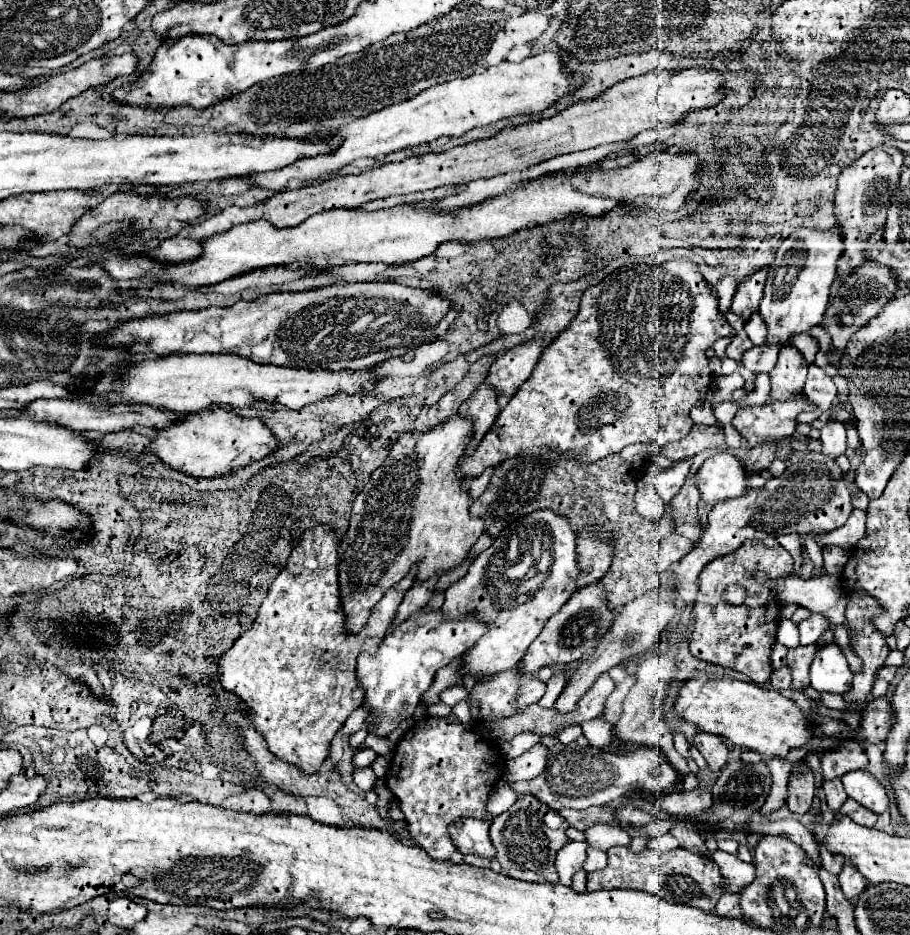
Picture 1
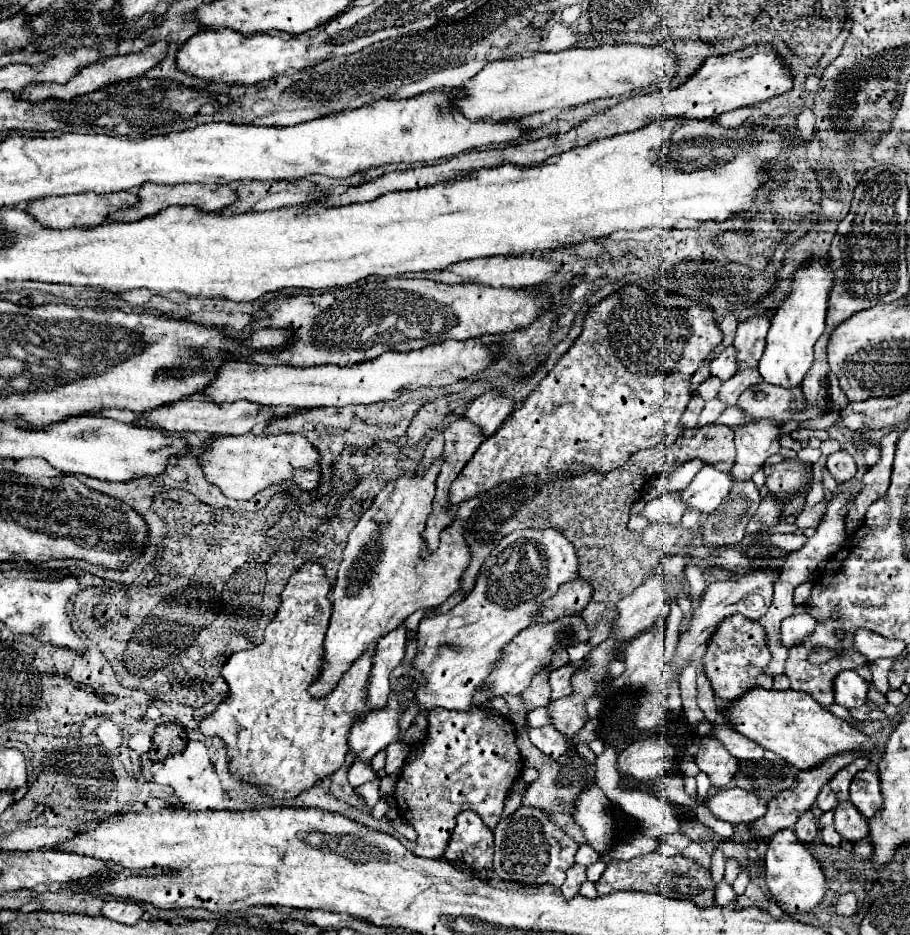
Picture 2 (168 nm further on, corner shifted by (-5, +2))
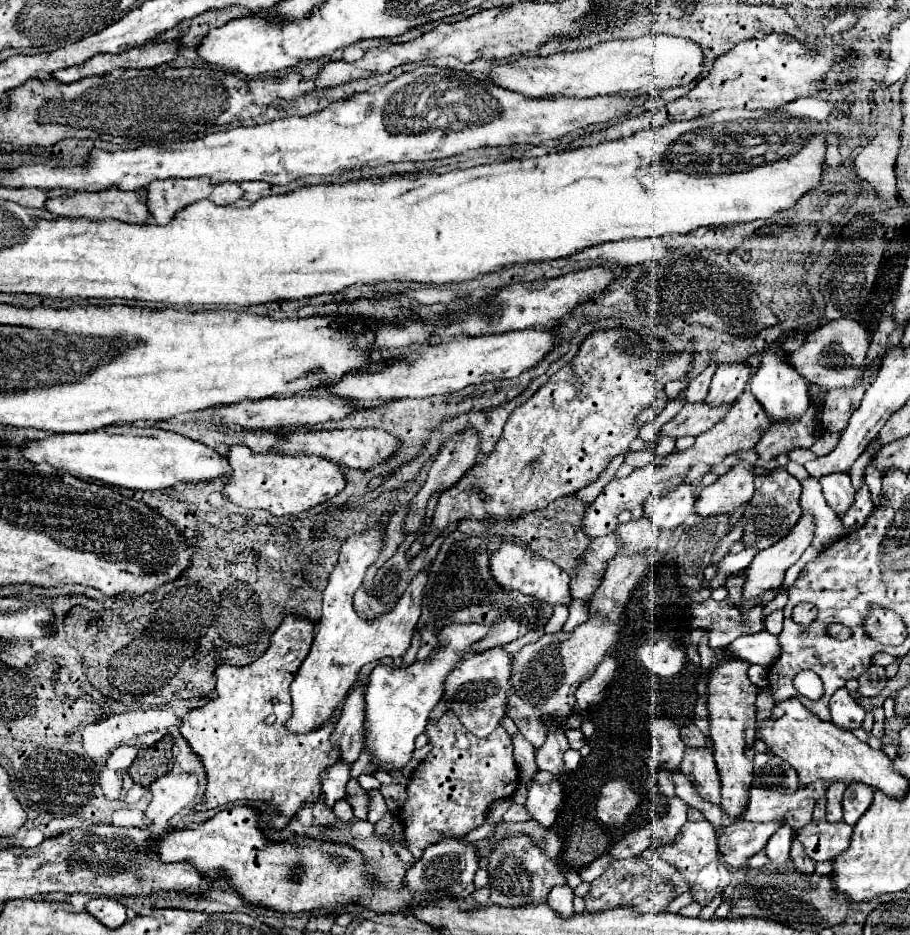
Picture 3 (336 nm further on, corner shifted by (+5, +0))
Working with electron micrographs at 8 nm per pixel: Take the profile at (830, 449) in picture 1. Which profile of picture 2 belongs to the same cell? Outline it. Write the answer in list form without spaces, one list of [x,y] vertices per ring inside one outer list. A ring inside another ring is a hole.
[[[840,449],[840,451],[832,453],[832,455],[828,455],[826,467],[828,467],[830,473],[836,477],[838,483],[852,479],[854,473],[856,473],[856,469],[858,469],[856,463],[854,463],[854,459],[852,459],[844,449]]]

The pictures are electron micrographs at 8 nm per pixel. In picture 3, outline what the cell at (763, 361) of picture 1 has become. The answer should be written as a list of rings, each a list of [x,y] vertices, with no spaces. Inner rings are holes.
[[[704,403],[684,405],[684,407],[674,415],[672,421],[668,421],[666,425],[662,425],[660,435],[674,437],[674,439],[688,437],[688,435],[698,437],[698,435],[702,435],[704,431],[712,429],[712,425],[718,423],[728,409],[730,409],[728,405],[722,405],[722,407],[708,407],[708,405],[704,405]]]

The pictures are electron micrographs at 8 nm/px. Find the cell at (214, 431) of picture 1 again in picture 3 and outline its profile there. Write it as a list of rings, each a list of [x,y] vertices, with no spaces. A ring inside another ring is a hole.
[[[234,445],[228,451],[228,461],[232,467],[232,477],[224,487],[224,495],[246,509],[264,509],[274,517],[300,515],[334,495],[338,495],[346,477],[338,463],[312,455],[278,455],[278,453],[254,453],[244,445]]]

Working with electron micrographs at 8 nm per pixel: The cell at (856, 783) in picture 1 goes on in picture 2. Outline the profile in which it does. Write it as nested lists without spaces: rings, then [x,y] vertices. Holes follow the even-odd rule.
[[[864,769],[864,771],[856,773],[856,777],[852,779],[852,785],[850,785],[850,801],[868,819],[872,819],[880,811],[884,801],[882,801],[878,771]]]

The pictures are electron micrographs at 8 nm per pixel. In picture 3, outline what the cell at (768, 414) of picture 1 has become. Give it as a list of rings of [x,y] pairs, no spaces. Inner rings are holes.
[[[738,465],[726,475],[718,477],[716,483],[702,487],[694,511],[698,517],[730,515],[736,507],[750,501],[752,495],[754,495],[752,465]]]

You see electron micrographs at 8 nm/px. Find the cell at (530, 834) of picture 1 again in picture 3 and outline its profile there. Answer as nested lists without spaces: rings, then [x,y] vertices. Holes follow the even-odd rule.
[[[520,835],[516,839],[502,839],[490,855],[490,901],[500,907],[522,907],[544,903],[554,885],[566,885],[566,877],[560,871],[560,863],[548,859],[542,849],[534,847],[530,837]]]

